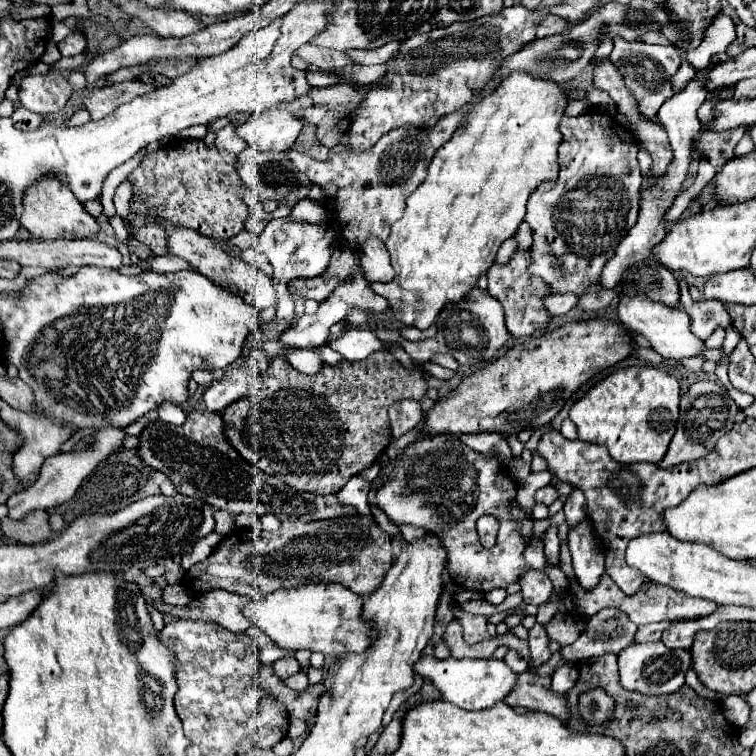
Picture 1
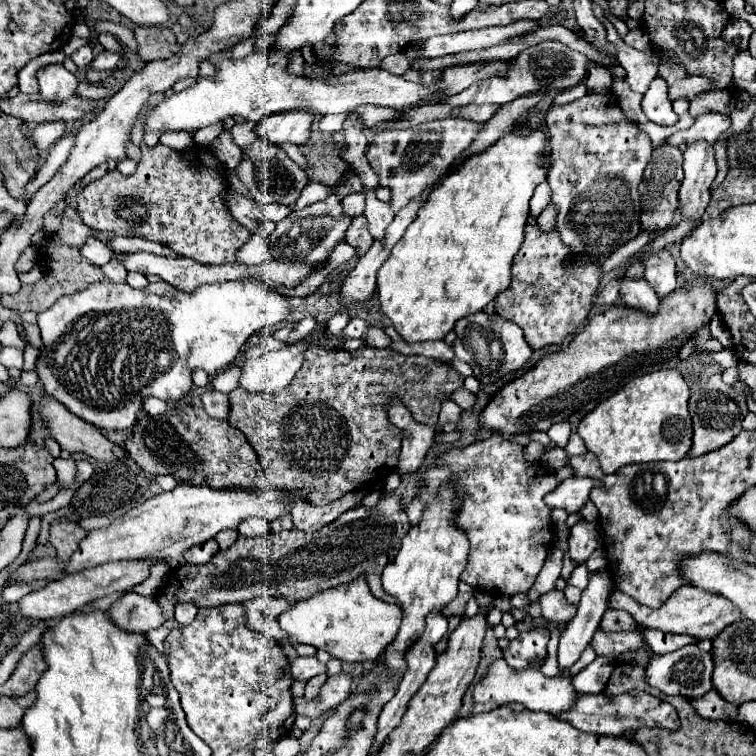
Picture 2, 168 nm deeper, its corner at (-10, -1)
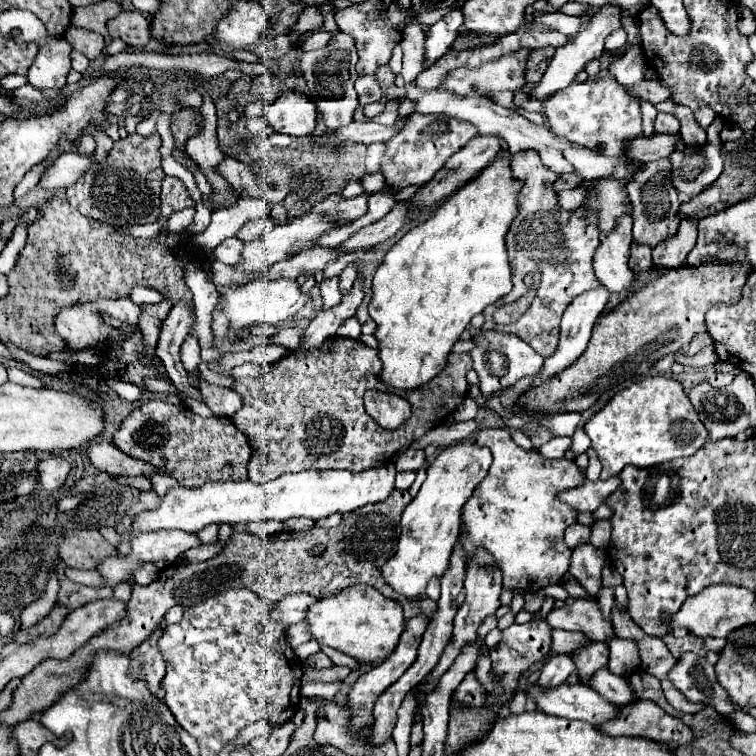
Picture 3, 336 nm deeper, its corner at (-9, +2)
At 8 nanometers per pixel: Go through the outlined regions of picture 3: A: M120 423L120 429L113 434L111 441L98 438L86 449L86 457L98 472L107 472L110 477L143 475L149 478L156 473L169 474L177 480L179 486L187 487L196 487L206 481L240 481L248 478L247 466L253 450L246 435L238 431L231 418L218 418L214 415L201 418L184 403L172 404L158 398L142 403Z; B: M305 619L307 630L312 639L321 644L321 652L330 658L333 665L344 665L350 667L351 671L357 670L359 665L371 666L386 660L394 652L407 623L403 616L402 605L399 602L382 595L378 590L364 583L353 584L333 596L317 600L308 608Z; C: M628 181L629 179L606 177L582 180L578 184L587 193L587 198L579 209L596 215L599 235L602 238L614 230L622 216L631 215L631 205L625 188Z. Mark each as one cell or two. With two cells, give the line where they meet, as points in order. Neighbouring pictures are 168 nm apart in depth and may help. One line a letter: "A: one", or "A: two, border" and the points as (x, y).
A: two, border (110, 441), (128, 455), (147, 462), (157, 472)
B: two, border (321, 644), (330, 645), (353, 657), (359, 664)
C: one

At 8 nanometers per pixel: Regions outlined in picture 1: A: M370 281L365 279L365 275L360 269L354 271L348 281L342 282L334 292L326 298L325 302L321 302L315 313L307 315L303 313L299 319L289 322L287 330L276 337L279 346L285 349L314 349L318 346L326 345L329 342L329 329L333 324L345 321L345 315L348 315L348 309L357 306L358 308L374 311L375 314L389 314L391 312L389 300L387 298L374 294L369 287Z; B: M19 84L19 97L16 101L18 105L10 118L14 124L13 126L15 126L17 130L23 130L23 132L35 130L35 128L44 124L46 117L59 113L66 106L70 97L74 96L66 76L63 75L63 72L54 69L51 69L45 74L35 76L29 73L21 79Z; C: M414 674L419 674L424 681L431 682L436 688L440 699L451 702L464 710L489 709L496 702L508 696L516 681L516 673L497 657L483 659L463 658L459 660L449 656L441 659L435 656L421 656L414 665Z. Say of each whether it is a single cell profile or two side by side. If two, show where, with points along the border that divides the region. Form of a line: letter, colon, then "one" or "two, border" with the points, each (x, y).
A: one
B: two, border (18, 104), (32, 111), (45, 117)
C: one

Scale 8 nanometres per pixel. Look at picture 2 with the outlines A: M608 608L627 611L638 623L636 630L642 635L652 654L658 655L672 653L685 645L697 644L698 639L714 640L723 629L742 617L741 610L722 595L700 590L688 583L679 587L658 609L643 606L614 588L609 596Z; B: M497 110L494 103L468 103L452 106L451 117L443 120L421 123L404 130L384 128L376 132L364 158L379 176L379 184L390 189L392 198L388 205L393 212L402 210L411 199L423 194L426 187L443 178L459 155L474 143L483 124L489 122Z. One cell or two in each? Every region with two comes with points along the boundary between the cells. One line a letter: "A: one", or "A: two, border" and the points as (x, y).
A: two, border (638, 626), (655, 628), (670, 633), (688, 634), (696, 640)
B: two, border (451, 117), (470, 119), (482, 124)

